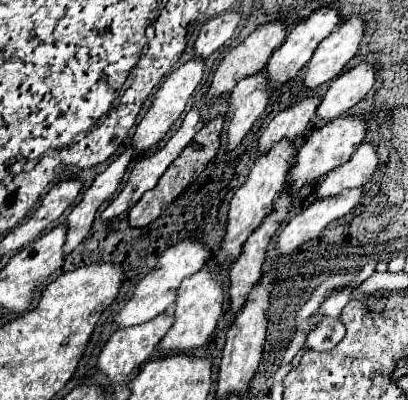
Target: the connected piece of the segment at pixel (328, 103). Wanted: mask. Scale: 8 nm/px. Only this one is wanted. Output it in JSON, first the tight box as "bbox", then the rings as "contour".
{"bbox":[316,62,376,120],"contour":[[[362,62],[352,70],[336,76],[316,110],[316,118],[334,120],[342,116],[348,108],[352,108],[368,94],[374,82],[376,82],[374,70],[372,70],[372,64],[368,62]]]}

